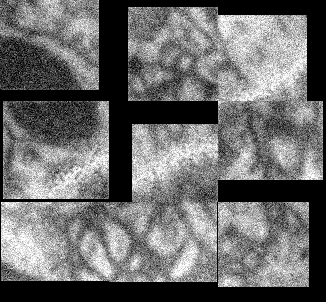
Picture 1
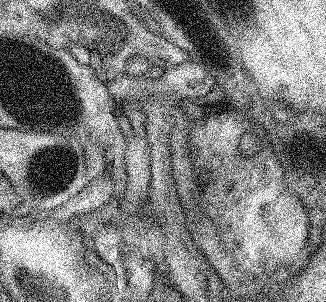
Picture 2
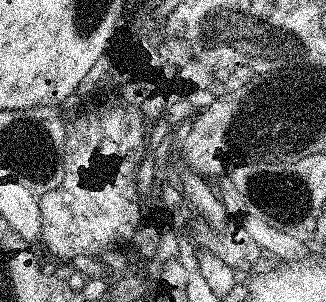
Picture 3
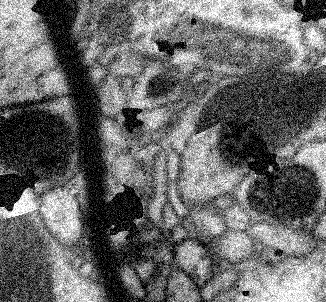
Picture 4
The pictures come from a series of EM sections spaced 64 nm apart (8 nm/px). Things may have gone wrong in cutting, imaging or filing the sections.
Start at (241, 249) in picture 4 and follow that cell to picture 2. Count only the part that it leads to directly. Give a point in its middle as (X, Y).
(144, 237)

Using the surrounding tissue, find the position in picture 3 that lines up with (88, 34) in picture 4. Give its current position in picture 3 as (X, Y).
(132, 8)

